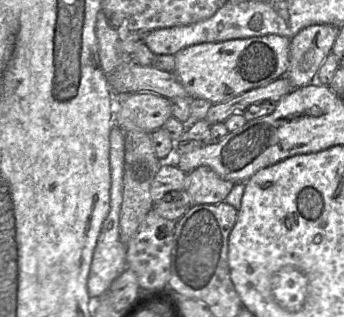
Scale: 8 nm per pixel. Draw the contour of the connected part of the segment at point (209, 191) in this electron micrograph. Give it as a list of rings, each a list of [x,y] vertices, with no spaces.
[[[201,166],[186,175],[184,190],[189,194],[192,206],[197,204],[214,204],[225,200],[235,183],[220,178],[212,169]]]

